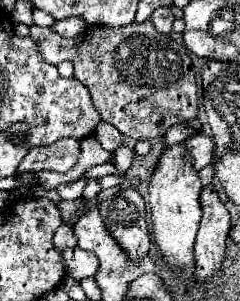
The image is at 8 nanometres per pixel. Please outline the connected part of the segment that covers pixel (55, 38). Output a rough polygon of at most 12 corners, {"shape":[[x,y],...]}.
{"shape":[[150,20],[78,40],[32,24],[70,60],[102,120],[146,140],[196,118],[180,34]]}

